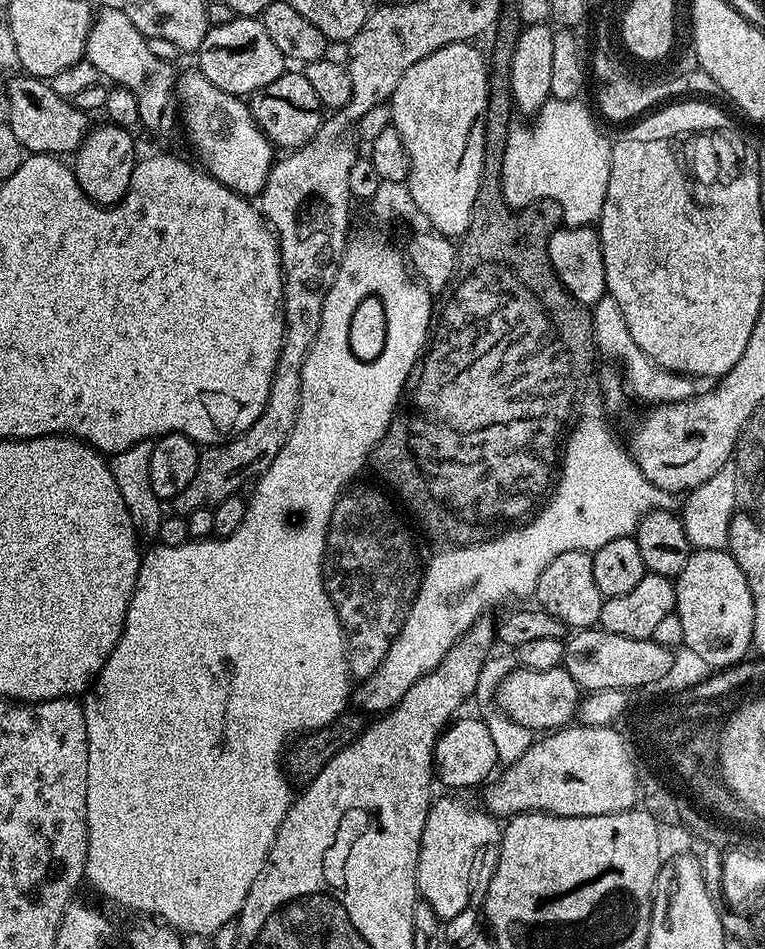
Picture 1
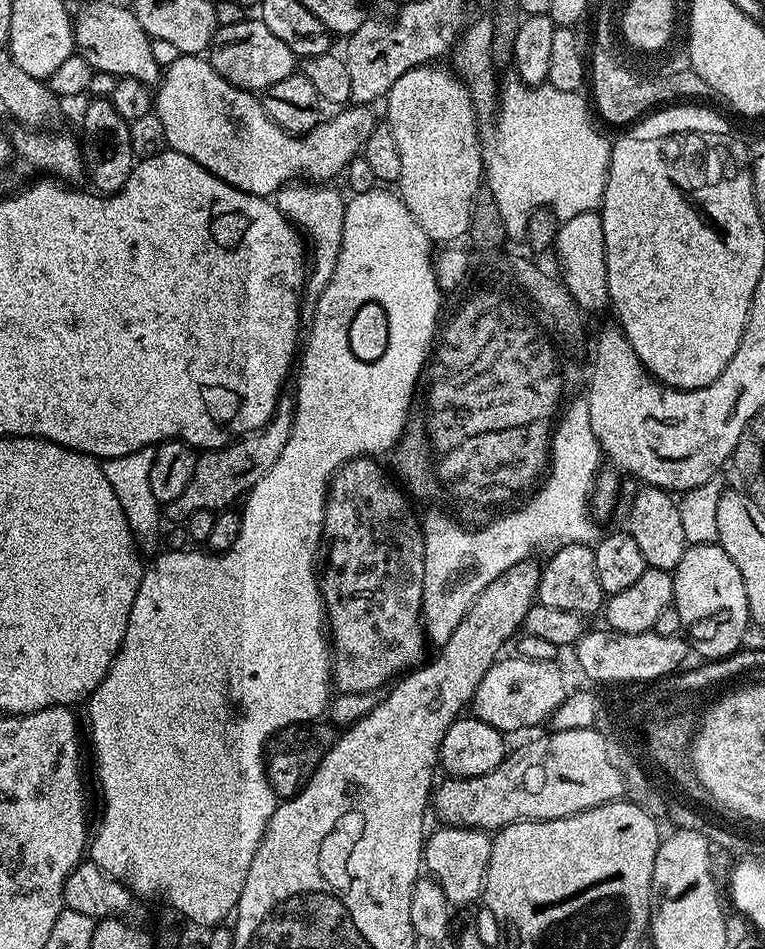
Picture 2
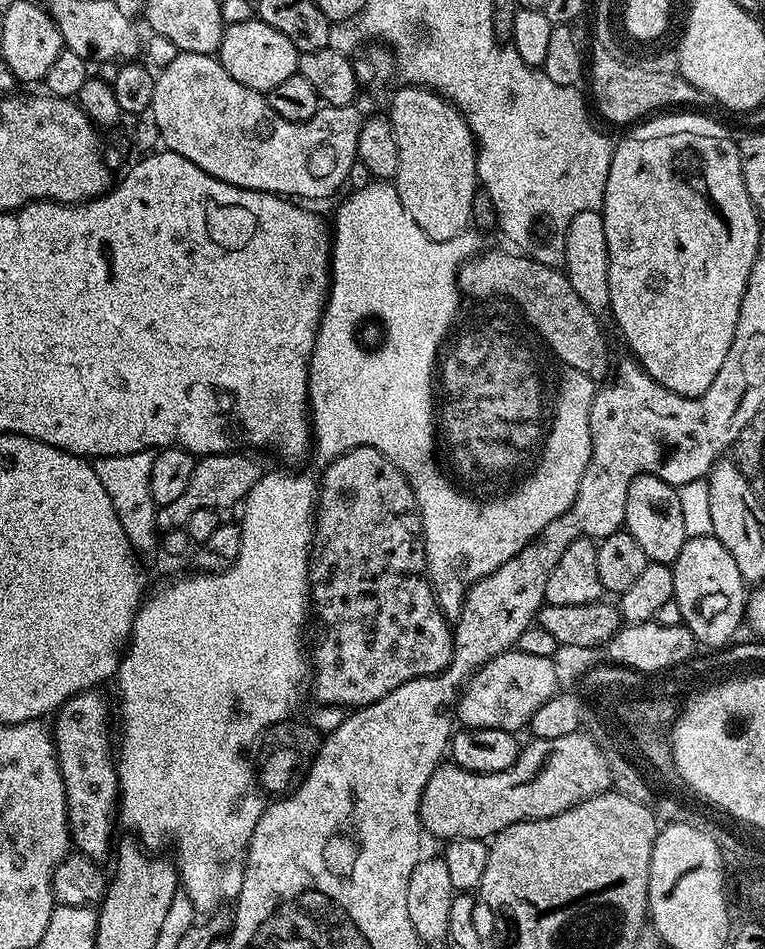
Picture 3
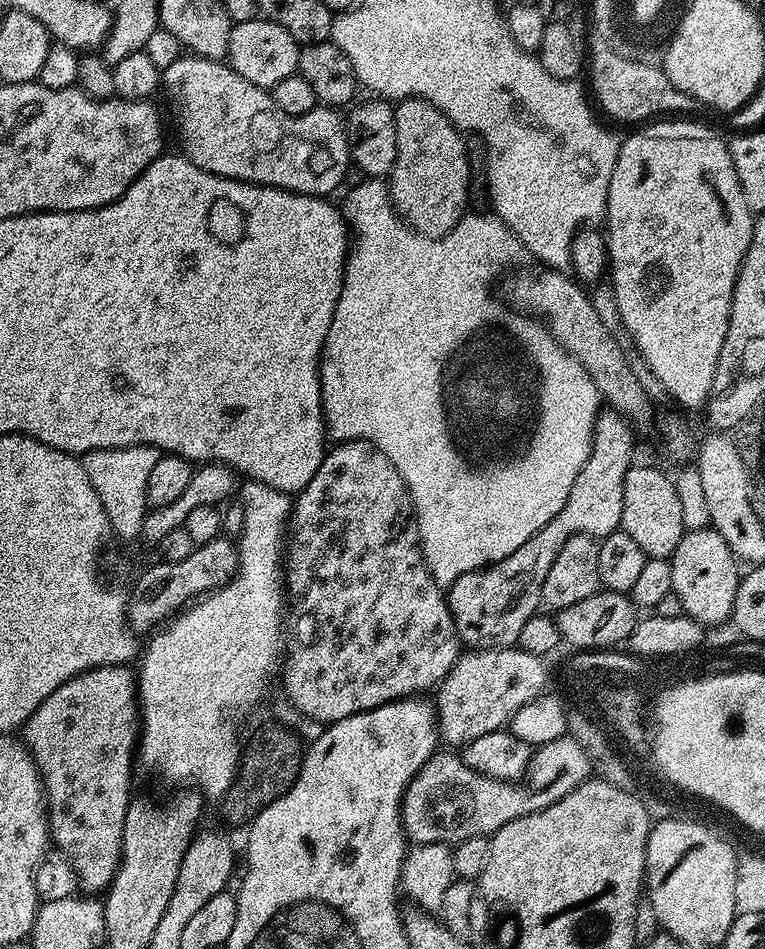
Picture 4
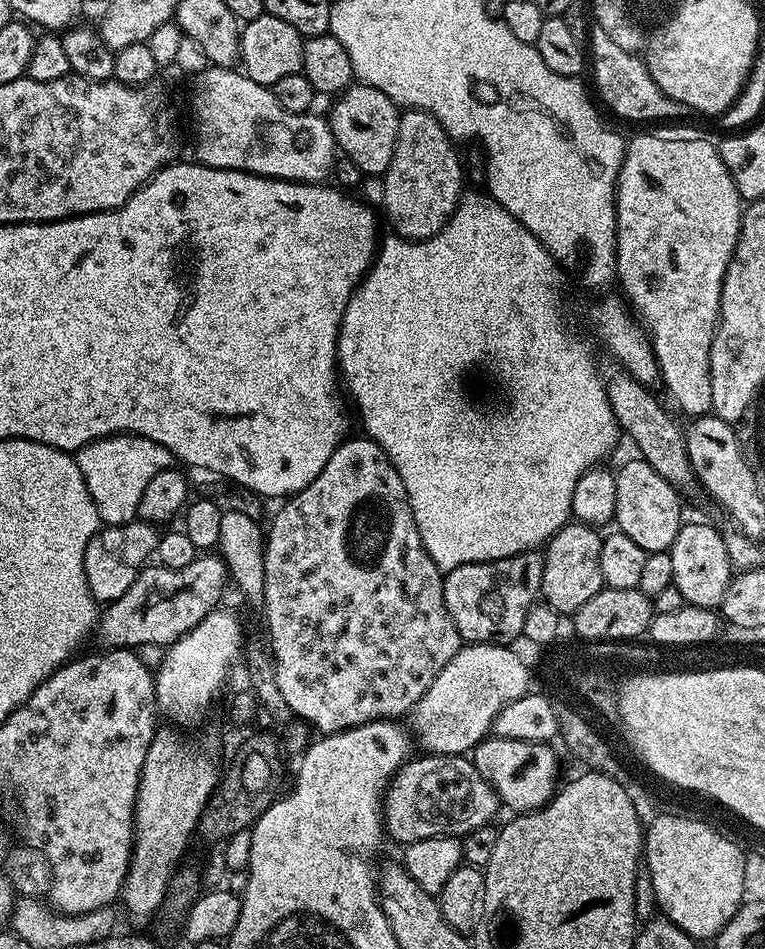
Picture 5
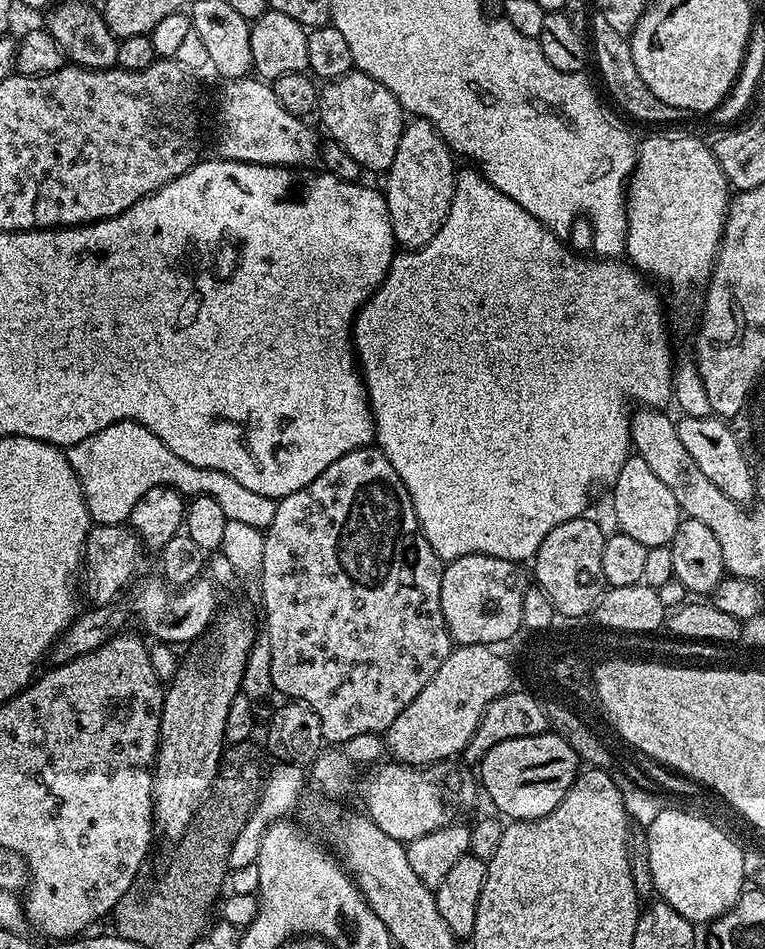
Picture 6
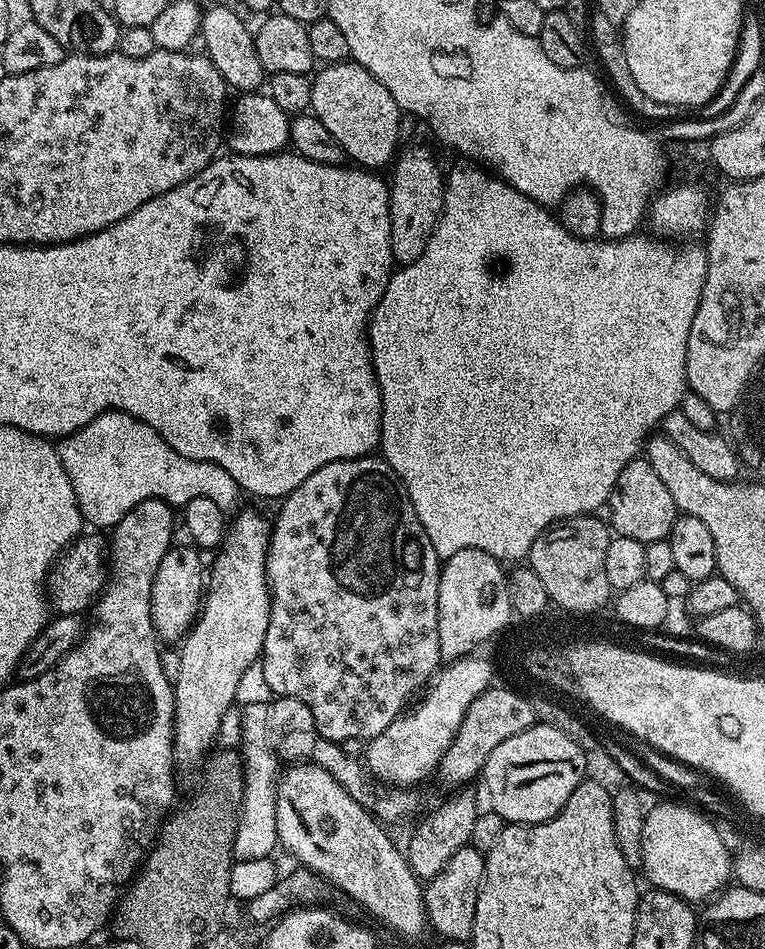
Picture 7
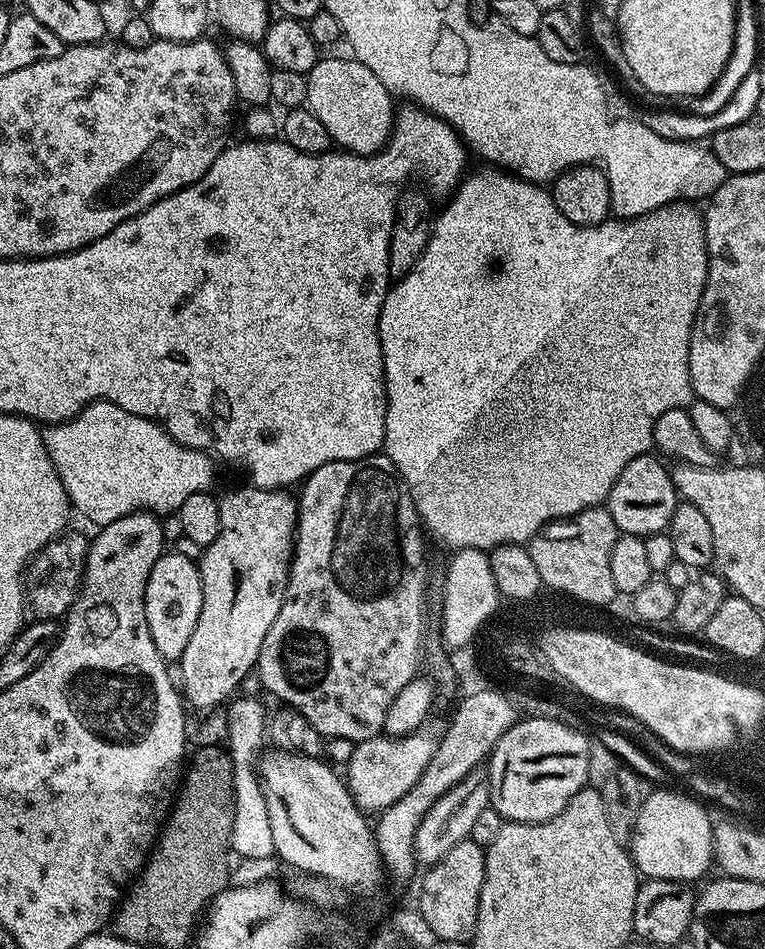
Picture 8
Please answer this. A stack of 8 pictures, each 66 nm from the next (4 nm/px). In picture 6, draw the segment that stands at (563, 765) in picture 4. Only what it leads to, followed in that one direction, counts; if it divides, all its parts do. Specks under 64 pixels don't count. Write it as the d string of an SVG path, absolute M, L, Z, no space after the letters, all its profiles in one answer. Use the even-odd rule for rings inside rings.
M399 762L381 763L377 772L368 772L360 780L360 800L368 819L390 834L390 838L407 842L429 836L455 825L476 804L478 780L456 762L405 765Z

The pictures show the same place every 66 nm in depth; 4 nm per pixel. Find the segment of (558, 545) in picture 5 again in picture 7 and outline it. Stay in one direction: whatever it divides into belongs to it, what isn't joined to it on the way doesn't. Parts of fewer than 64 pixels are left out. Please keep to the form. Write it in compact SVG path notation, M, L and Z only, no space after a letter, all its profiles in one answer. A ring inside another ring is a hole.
M585 514L553 524L540 535L528 552L527 563L542 578L546 594L553 605L568 612L596 612L613 595L606 578L606 546L610 528L599 520L599 515Z

